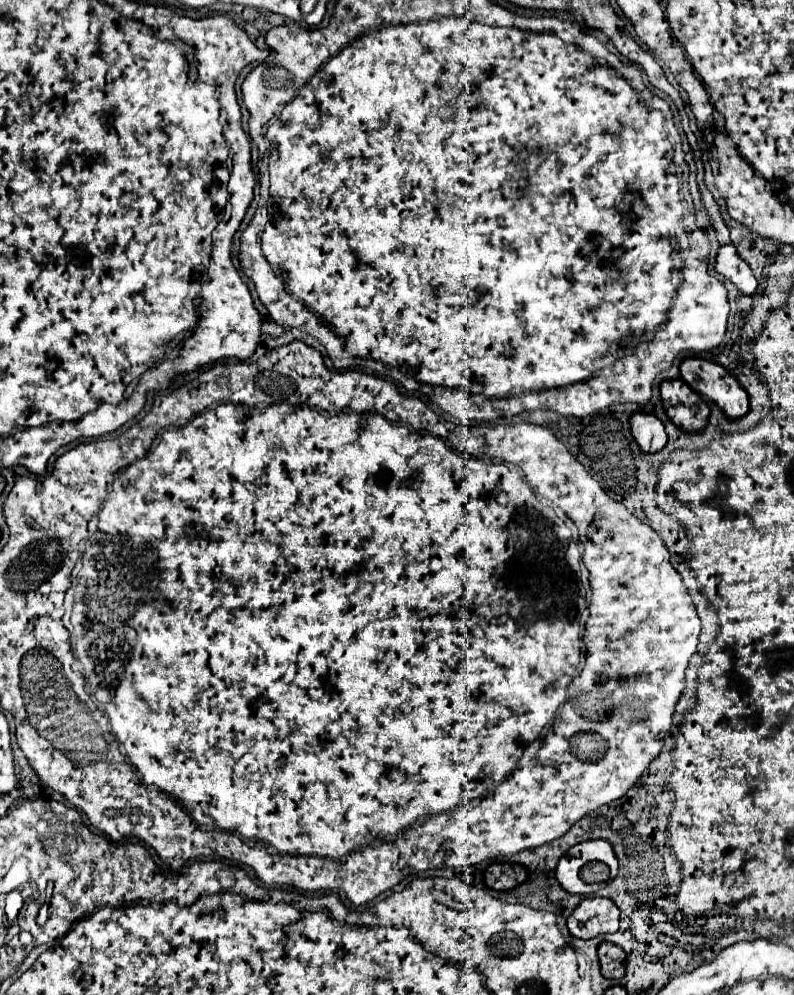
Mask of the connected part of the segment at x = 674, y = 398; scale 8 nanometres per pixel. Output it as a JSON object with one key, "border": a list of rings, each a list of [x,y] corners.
{"border":[[[664,380],[660,384],[660,394],[664,410],[676,426],[680,426],[684,432],[696,432],[704,428],[710,414],[708,402],[684,380]]]}

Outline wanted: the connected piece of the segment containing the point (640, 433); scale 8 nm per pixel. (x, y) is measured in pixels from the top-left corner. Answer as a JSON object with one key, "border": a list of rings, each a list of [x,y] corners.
{"border":[[[634,412],[630,416],[630,430],[644,452],[660,452],[666,444],[664,424],[654,414]]]}

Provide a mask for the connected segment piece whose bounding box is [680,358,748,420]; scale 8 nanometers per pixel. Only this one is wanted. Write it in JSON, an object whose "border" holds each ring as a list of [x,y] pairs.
{"border":[[[686,358],[680,364],[682,378],[708,400],[718,404],[728,418],[736,420],[748,412],[748,394],[742,384],[718,362],[704,358]]]}

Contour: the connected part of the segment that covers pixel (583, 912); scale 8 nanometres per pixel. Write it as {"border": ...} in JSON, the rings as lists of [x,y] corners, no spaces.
{"border":[[[584,898],[568,918],[568,930],[572,936],[590,940],[600,934],[618,930],[620,910],[608,898]]]}

